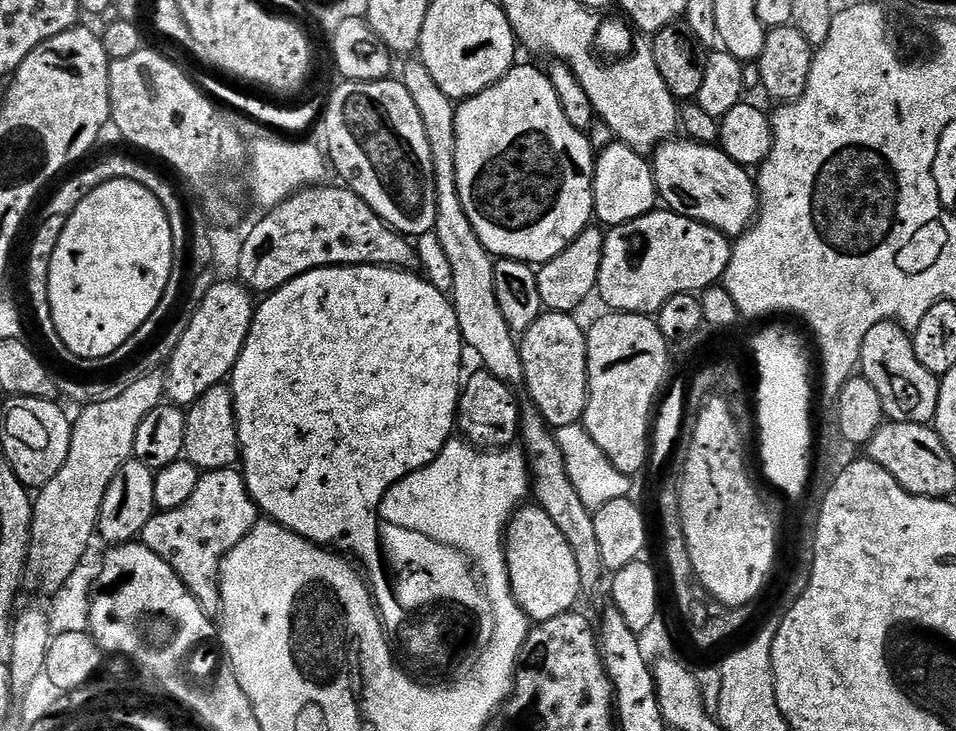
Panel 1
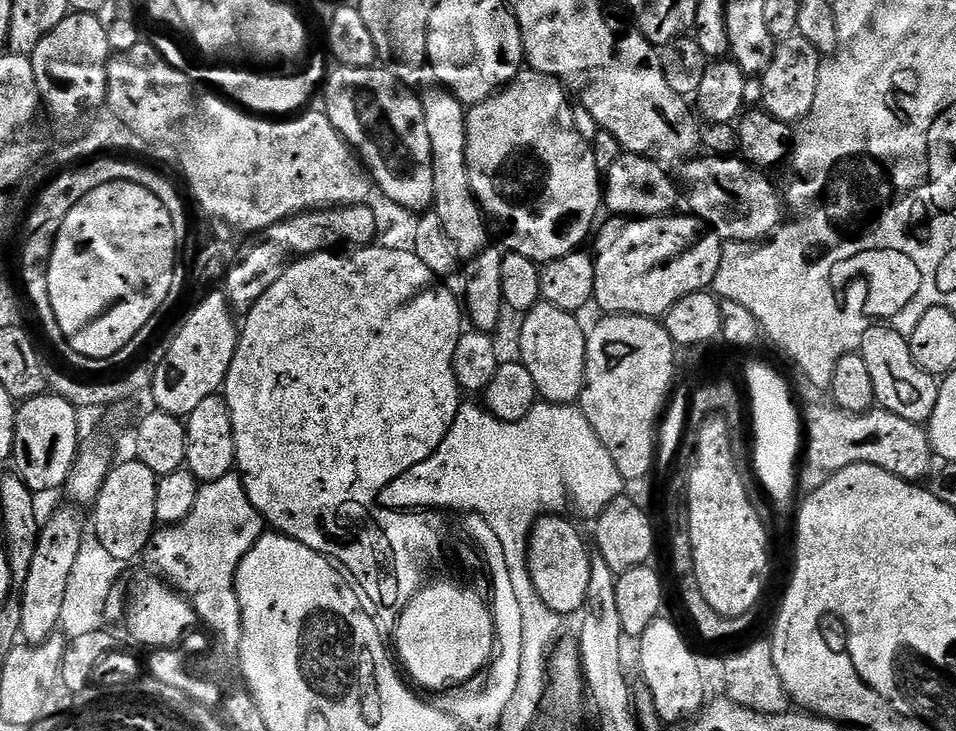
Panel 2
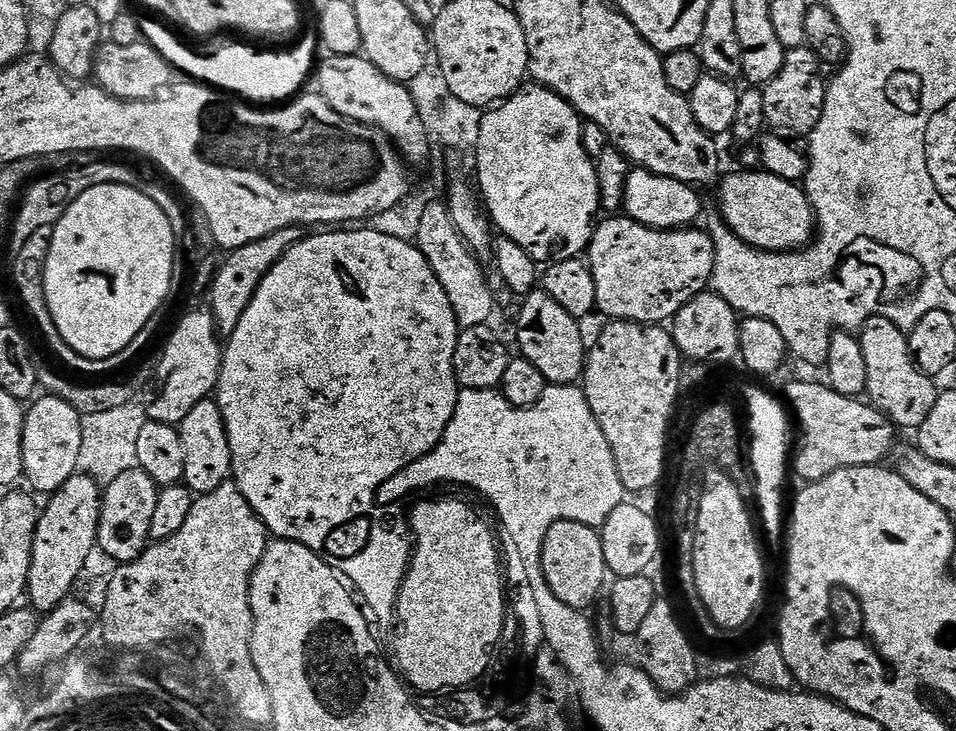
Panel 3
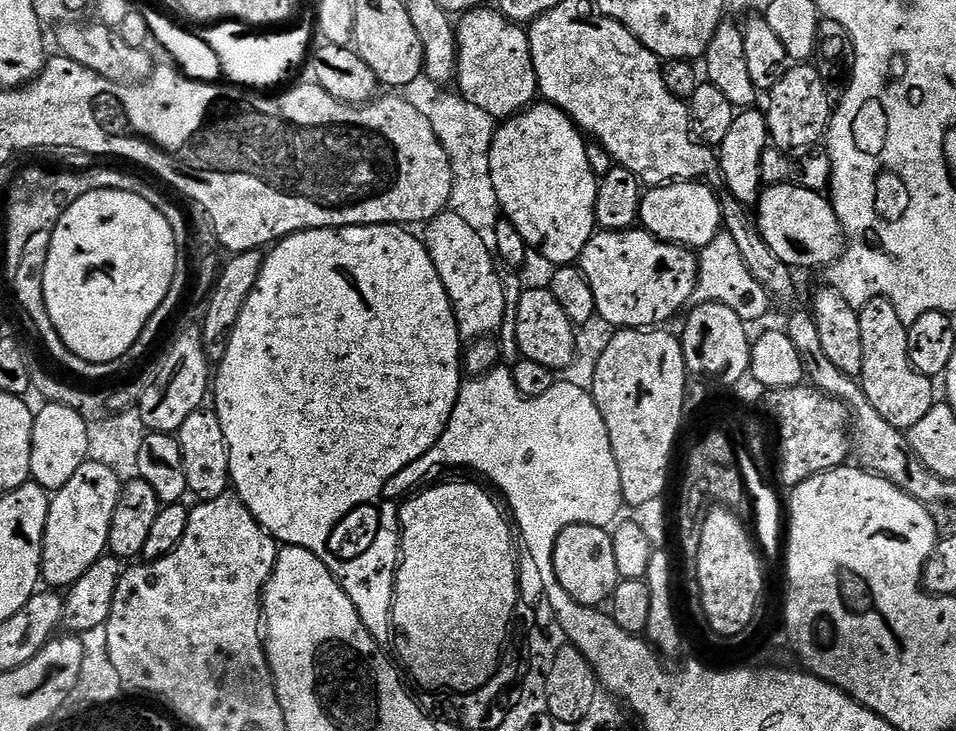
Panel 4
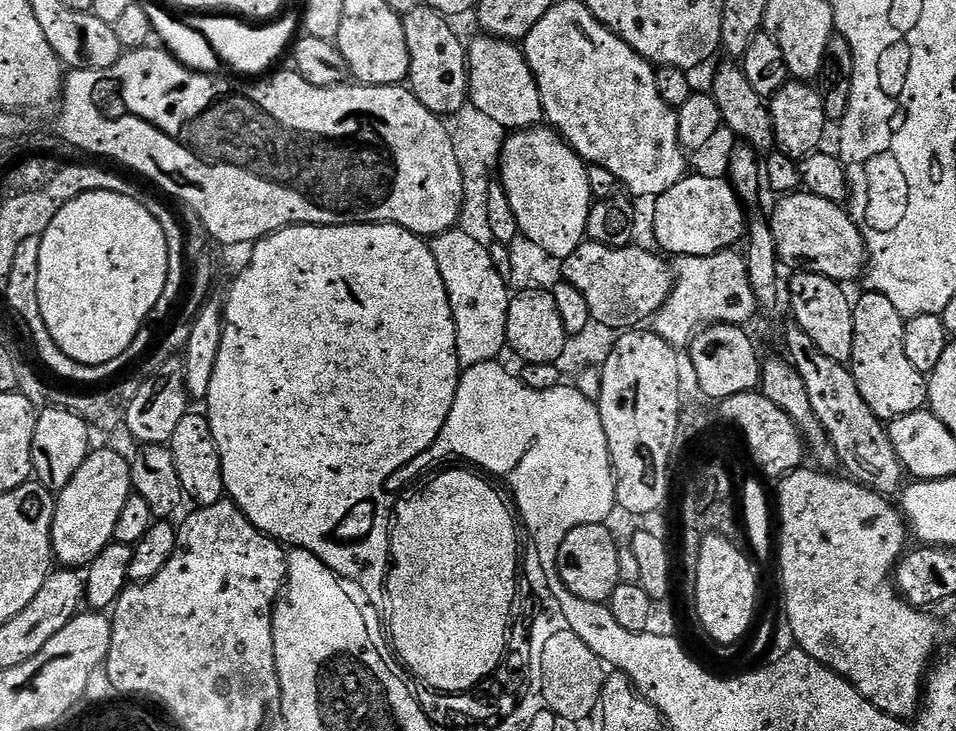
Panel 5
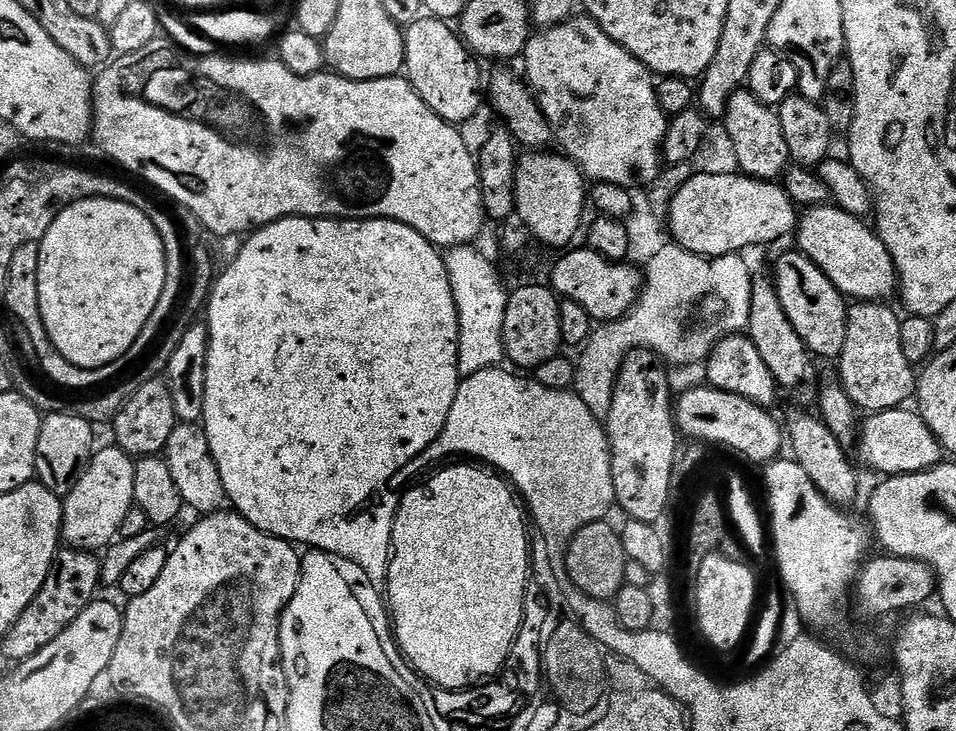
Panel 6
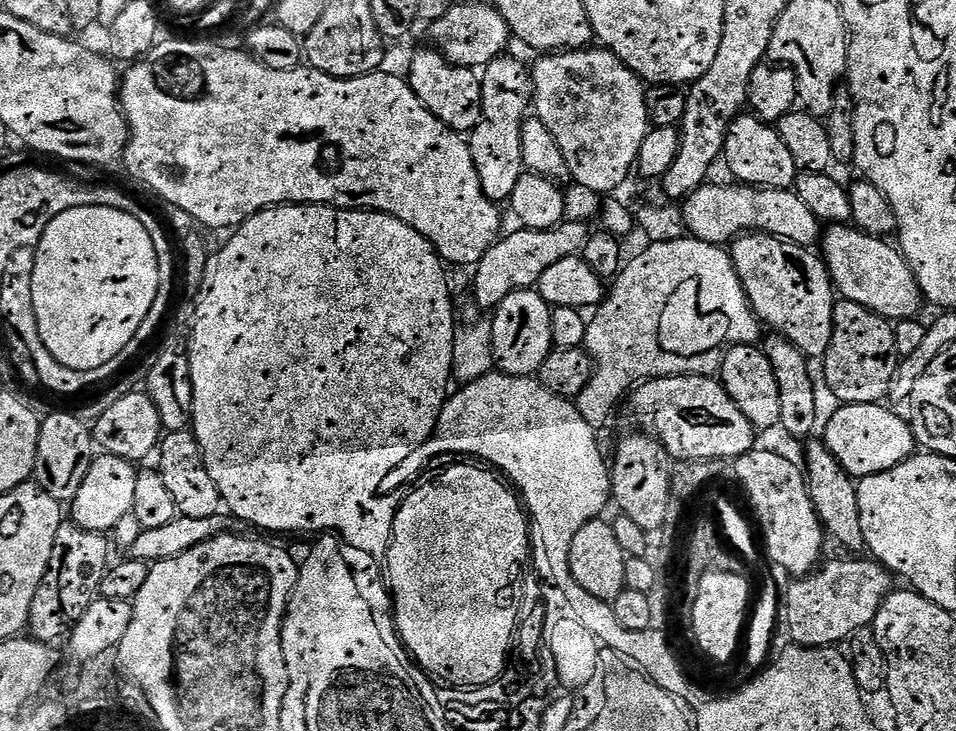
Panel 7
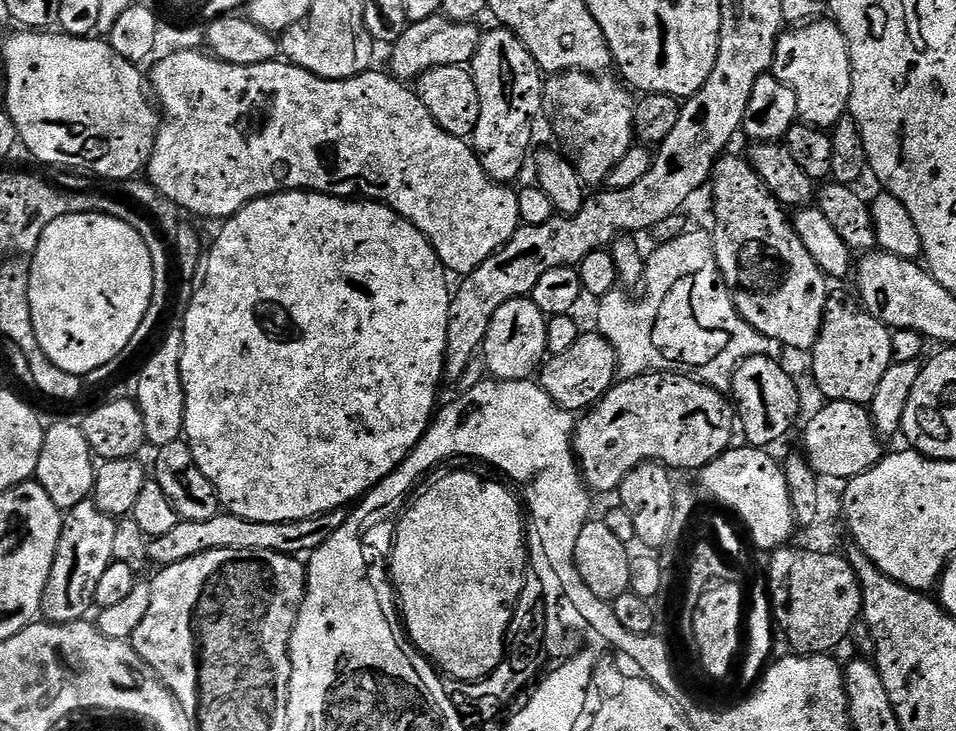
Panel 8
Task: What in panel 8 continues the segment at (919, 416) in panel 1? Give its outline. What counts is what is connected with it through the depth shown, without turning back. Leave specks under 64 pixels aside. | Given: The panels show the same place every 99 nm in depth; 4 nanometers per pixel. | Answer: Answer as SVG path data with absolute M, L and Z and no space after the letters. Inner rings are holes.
M840 300L837 304L835 301L824 309L824 325L810 350L812 376L824 398L868 406L874 398L874 390L878 390L878 382L882 382L882 374L894 363L892 332L887 324L853 300Z

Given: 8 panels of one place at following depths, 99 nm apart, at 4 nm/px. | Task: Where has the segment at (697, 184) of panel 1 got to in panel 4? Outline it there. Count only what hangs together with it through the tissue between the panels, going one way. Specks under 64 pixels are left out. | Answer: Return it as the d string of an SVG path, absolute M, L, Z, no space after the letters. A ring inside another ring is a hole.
M781 182L765 187L761 191L759 199L754 205L754 227L759 232L761 238L766 242L766 246L774 256L782 258L786 266L793 270L799 268L824 268L836 263L837 258L843 251L844 239L843 229L837 222L836 216L831 208L831 201L827 195L815 192L814 190L802 190L798 186Z

